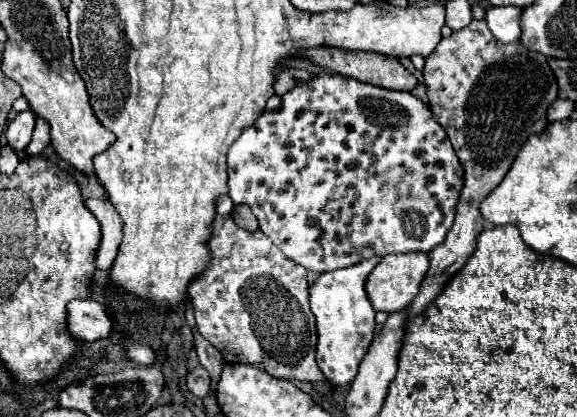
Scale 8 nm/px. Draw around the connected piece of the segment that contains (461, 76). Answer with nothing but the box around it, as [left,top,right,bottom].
[405,20,557,320]

